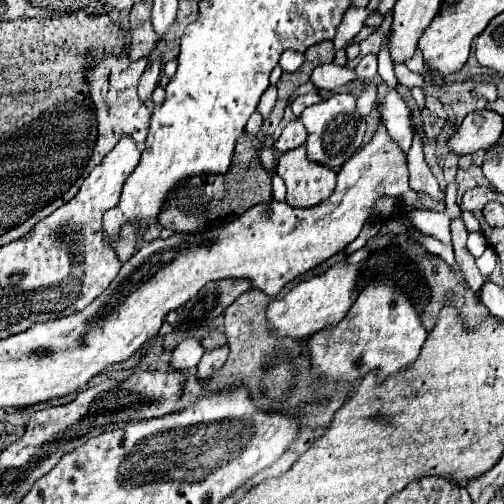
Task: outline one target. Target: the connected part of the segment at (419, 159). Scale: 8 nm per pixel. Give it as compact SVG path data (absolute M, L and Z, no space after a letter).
M412 122L412 128L414 128L414 144L412 144L410 152L408 152L408 170L410 170L408 182L410 182L410 188L416 190L416 192L422 190L424 194L428 194L432 198L442 198L444 192L440 190L434 174L430 172L430 168L428 168L428 164L424 160L422 142L418 138L418 128L416 128L414 122Z

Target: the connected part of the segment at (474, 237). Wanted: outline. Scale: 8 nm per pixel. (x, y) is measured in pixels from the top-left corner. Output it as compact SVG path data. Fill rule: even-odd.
M470 232L468 234L468 250L474 258L482 256L484 250L486 250L486 242L484 242L484 236L480 232Z

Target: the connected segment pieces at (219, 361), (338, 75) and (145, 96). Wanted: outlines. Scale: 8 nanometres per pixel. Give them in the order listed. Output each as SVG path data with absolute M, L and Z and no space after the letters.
M218 346L214 350L208 350L204 352L200 364L198 364L198 376L200 378L206 378L210 376L212 372L216 372L228 358L228 346Z
M334 62L332 64L320 64L312 72L310 80L316 84L316 88L334 92L336 88L340 88L340 86L354 80L354 70L348 70L344 66L336 66Z
M156 60L156 62L152 62L152 64L146 68L146 72L142 74L140 84L138 84L138 98L140 98L142 102L148 102L150 96L152 96L152 92L156 90L158 80L160 80L160 70L162 70L162 66L160 66L160 62Z

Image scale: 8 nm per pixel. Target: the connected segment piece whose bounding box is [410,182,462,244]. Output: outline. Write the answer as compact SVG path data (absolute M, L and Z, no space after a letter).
M456 182L448 184L446 188L446 208L442 212L436 210L412 210L410 220L414 228L418 228L422 234L428 234L442 244L450 244L450 224L452 218L460 218L460 208L454 202L456 200Z

